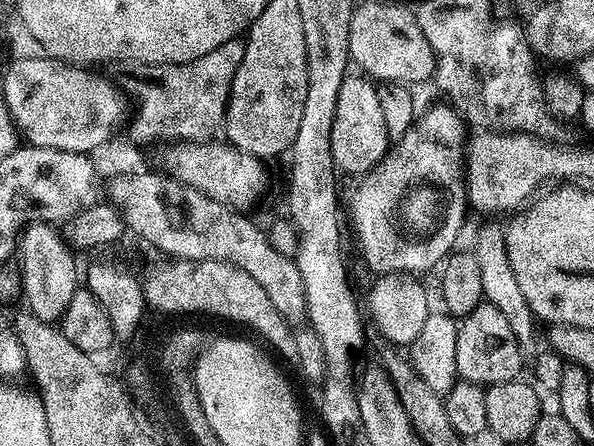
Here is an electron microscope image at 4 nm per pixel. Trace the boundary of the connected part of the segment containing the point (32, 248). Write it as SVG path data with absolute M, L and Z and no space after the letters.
M30 223L21 230L19 234L19 257L21 253L21 269L19 276L21 279L21 293L23 298L29 303L28 310L36 317L50 323L60 322L62 314L67 309L67 303L71 303L71 295L79 287L77 281L77 265L73 262L74 250L67 244L66 238L56 233L54 226L49 223Z

